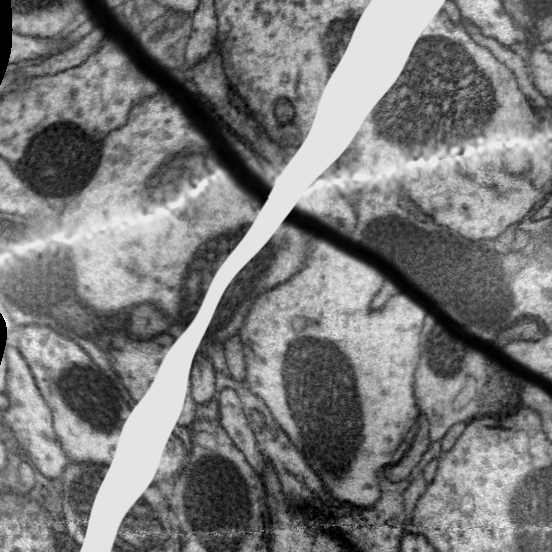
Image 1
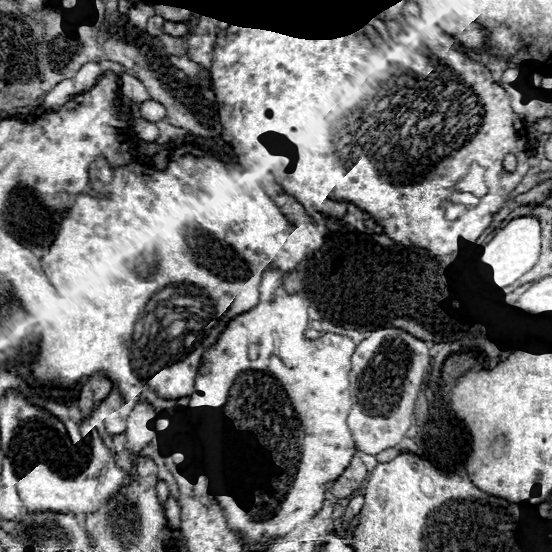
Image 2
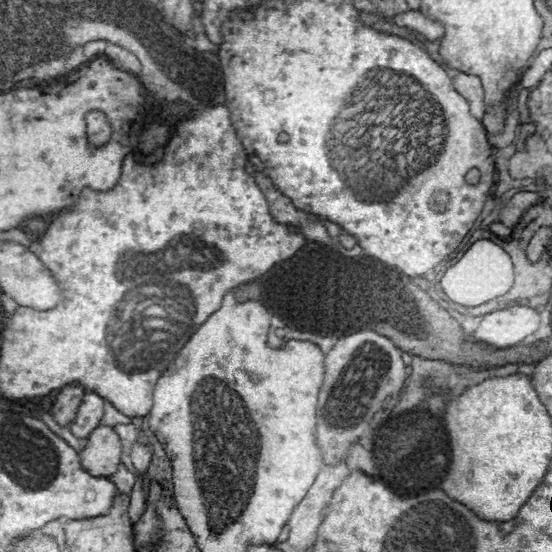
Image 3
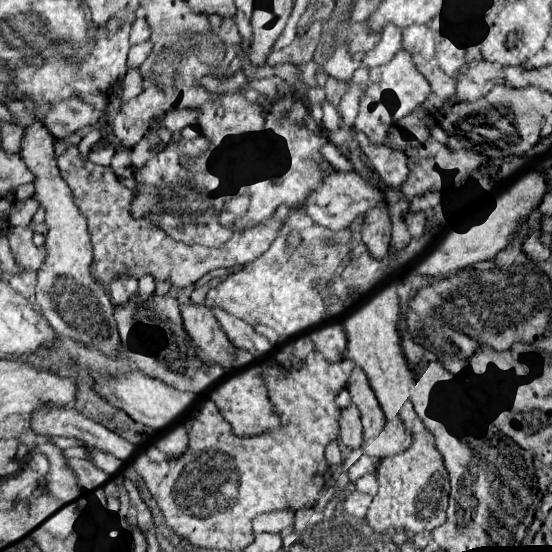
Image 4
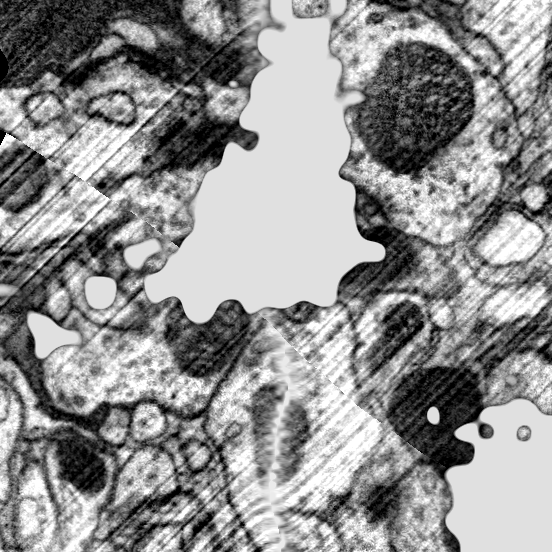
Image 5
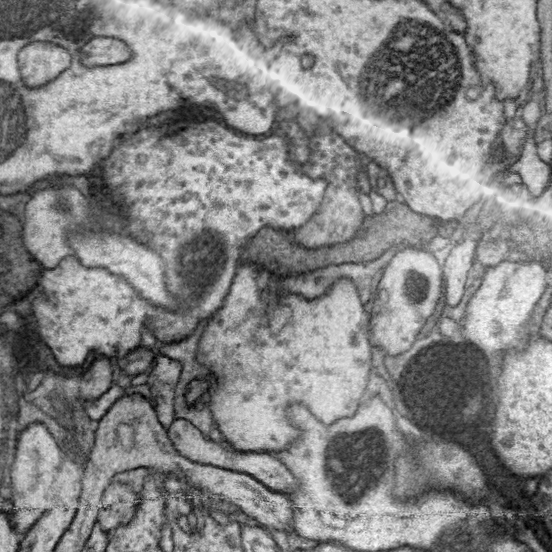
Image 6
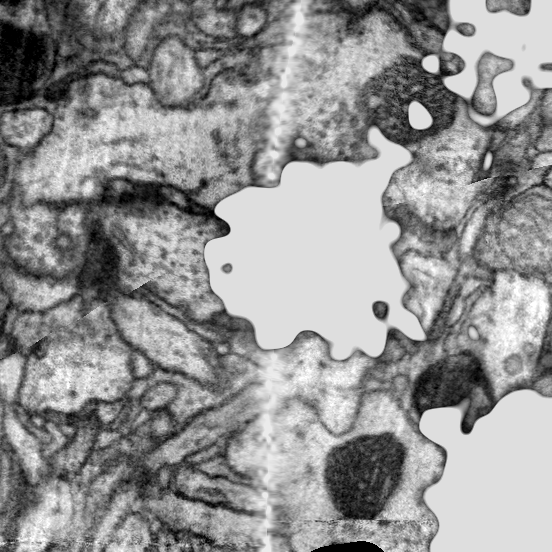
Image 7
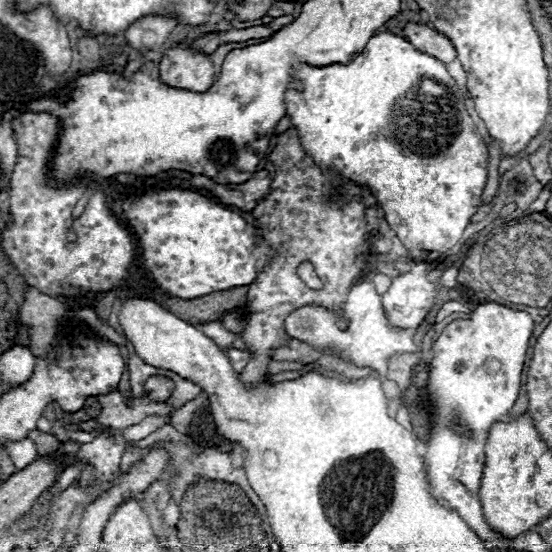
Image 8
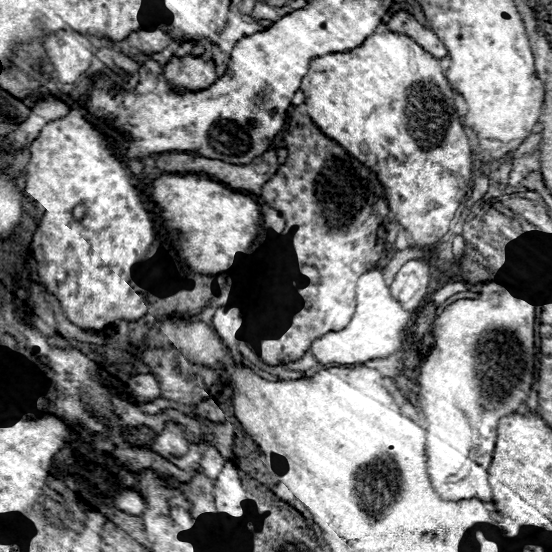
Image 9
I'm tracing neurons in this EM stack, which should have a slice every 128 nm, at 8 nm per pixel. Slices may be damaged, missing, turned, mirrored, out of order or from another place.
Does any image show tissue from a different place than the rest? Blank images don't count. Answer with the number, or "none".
4

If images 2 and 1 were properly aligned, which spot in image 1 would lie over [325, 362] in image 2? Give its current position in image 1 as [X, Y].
[396, 323]

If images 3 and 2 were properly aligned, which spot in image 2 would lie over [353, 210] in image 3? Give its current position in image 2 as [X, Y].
[383, 198]

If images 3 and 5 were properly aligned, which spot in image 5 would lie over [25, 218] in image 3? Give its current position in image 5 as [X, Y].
[75, 226]

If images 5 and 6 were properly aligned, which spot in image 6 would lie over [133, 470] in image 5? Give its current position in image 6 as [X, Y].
[119, 409]

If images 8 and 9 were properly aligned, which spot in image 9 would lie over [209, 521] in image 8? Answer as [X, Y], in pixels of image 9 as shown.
[263, 549]

